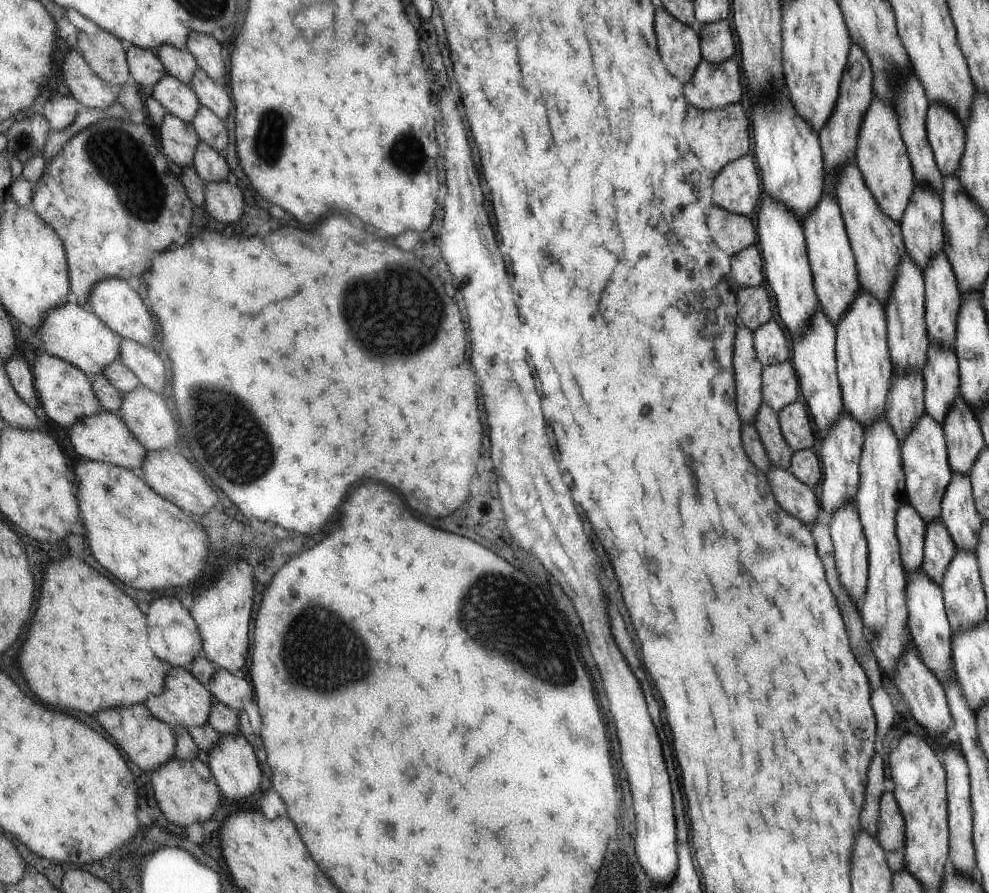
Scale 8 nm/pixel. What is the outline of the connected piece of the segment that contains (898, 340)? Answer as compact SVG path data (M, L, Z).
M906 249L902 261L895 270L893 289L890 298L885 300L886 341L889 344L893 370L922 370L926 363L929 349L929 336L926 334L925 280L922 279L922 268L918 266Z

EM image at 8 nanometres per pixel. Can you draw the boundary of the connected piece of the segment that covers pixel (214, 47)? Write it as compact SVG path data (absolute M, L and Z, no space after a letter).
M191 33L183 50L194 56L198 68L207 74L211 82L221 84L220 79L224 76L225 64L221 60L221 46L213 36Z

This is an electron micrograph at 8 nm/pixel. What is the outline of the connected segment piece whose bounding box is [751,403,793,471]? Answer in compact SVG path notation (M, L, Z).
M763 403L758 410L758 416L751 424L757 430L770 463L781 470L789 471L793 452L783 439L782 430L778 424L778 414Z

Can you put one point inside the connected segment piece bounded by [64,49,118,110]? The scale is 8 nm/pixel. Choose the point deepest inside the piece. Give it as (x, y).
(85, 86)

